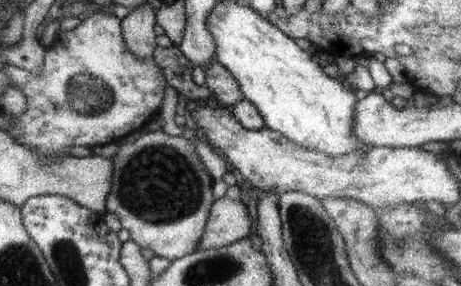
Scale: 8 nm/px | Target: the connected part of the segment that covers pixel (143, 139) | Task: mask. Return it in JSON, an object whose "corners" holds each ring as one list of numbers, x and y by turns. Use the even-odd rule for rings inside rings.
{"corners":[[164,130,156,131,145,131,143,134,138,137,134,142,129,142,127,144,121,144,118,147,118,151,113,154,111,157,111,162,113,163,113,172,112,172,112,187,110,193,106,199,106,212,110,212,118,217,120,220,121,229,127,229,130,233,130,240,134,241,140,248,151,249,155,256,164,258,164,259,178,259,186,256,190,253,196,252,196,247,202,239,204,226,206,221,210,216,210,211,212,210,212,205,215,203,216,198,213,197,213,183,214,180,208,173,205,165,200,160,198,154,196,153,196,148,190,140,181,136,170,136]]}

